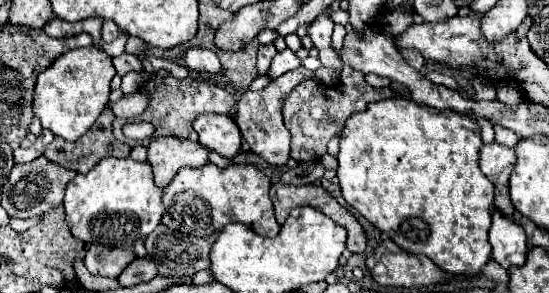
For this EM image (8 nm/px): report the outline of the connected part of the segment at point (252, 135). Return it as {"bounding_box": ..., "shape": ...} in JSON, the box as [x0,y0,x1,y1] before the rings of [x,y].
{"bounding_box":[236,66,334,166],"shape":[[[304,66],[296,68],[296,70],[290,70],[282,76],[278,76],[278,80],[272,80],[270,86],[266,86],[264,90],[258,90],[258,92],[246,92],[240,96],[238,100],[238,112],[236,112],[236,124],[244,136],[244,140],[250,144],[252,152],[258,154],[260,158],[264,158],[266,162],[270,164],[276,164],[276,166],[282,166],[290,160],[290,132],[288,128],[284,126],[282,122],[282,114],[280,114],[280,108],[282,108],[282,98],[284,94],[288,94],[294,86],[298,86],[302,80],[316,80],[320,84],[332,84],[334,80],[334,70],[332,68],[326,68],[326,66],[320,66],[316,72],[308,72]]]}

